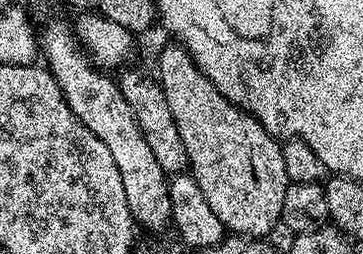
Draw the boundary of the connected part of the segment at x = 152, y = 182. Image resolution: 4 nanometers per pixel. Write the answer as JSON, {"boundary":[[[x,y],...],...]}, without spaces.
{"boundary":[[[55,19],[44,31],[41,31],[39,39],[39,49],[45,66],[50,71],[51,76],[57,81],[69,109],[73,109],[75,116],[82,121],[85,129],[93,133],[109,149],[109,154],[113,157],[113,165],[117,165],[117,173],[121,173],[121,186],[125,188],[125,201],[129,201],[129,213],[140,228],[148,227],[151,231],[159,231],[163,226],[171,223],[171,206],[169,205],[169,176],[161,169],[161,164],[157,162],[157,157],[153,157],[153,149],[149,149],[149,144],[145,142],[145,137],[141,137],[141,129],[137,129],[137,121],[133,121],[133,113],[121,93],[118,82],[106,70],[100,70],[94,63],[85,58],[84,52],[77,46],[73,38],[73,31],[61,20]]]}

